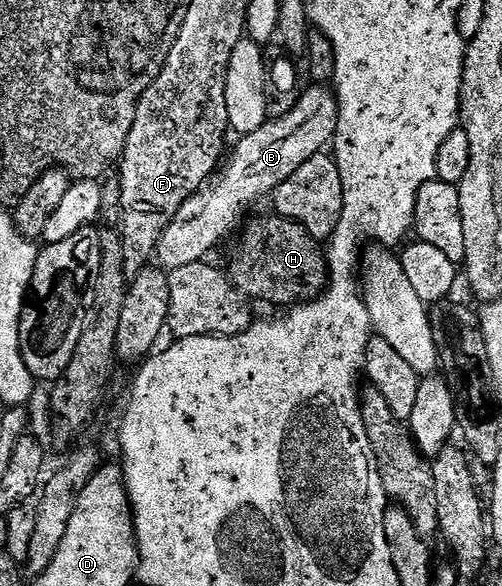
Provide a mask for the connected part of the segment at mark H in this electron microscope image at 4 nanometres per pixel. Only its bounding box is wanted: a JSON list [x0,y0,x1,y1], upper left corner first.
[228,215,328,307]

